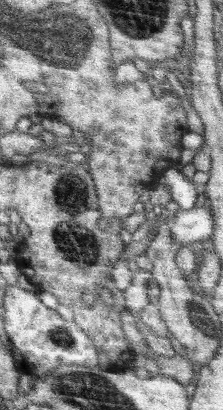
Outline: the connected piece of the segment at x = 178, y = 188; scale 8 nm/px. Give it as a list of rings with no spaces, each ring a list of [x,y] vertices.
[[[168,168],[157,180],[158,186],[167,186],[171,193],[171,199],[179,205],[182,210],[193,210],[200,193],[200,188],[181,173],[180,168]]]

